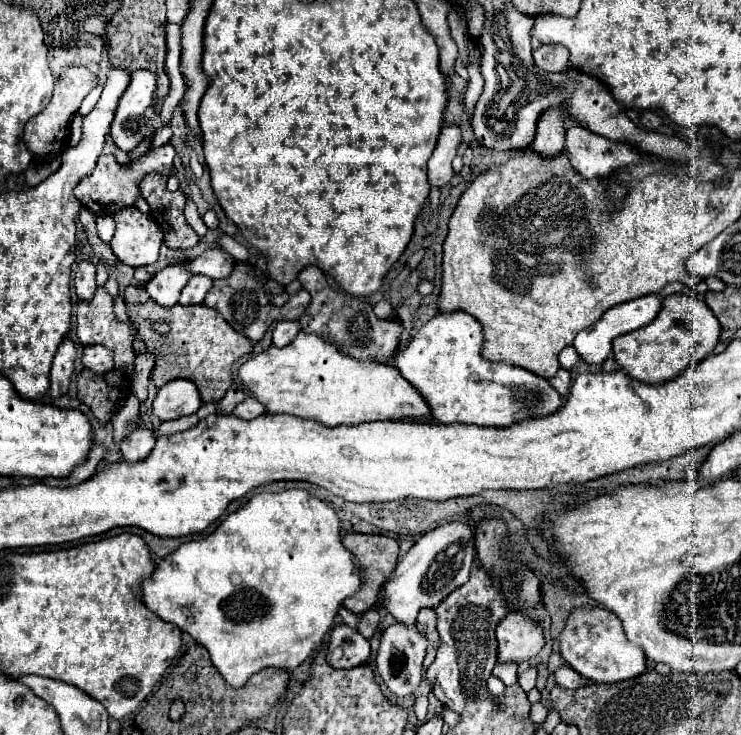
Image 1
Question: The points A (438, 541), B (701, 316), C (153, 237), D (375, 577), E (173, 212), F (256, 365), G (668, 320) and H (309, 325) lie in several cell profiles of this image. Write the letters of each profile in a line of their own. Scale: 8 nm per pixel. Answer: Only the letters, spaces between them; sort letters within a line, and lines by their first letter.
A
B G
C
D
E
F
H

